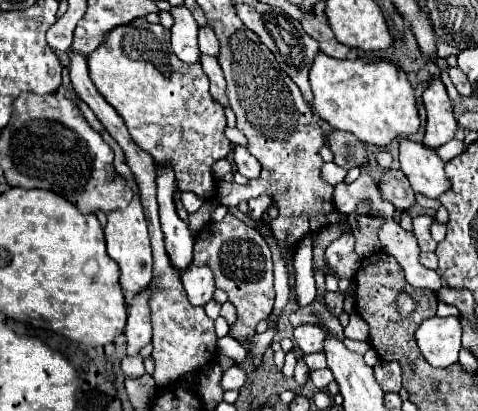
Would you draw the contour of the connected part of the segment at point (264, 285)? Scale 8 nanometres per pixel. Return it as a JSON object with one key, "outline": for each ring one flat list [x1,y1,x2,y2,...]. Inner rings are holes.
{"outline":[[227,213,223,221,205,225,195,239,195,265,207,265,215,275,215,287,225,291,229,301,237,309,237,321,231,327,231,335,245,343,247,337,255,335,255,325,265,319,273,311,275,291,273,291,273,261,271,251,263,235,237,219,235,215]]}

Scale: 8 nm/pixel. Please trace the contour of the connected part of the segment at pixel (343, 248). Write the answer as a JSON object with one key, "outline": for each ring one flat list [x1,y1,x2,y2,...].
{"outline":[[343,233,337,241,333,241,327,247,325,259,329,271,325,273,325,281,331,281,327,283,327,291,337,291,337,275,351,279,355,271,361,267,361,259,353,251,353,245,355,245,353,233]]}

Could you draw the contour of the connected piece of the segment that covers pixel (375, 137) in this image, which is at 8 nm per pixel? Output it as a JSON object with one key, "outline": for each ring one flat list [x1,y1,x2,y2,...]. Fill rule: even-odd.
{"outline":[[319,53,309,73,309,85,315,97,313,113,333,129,349,131,363,143,385,147,397,137,419,131,415,91,405,71,391,61,367,63,363,59,331,59]]}

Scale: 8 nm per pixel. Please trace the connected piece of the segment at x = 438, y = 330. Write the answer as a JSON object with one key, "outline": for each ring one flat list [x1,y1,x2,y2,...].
{"outline":[[431,317,417,329,421,355,433,367,449,367,457,363,461,351,461,323,457,317]]}

